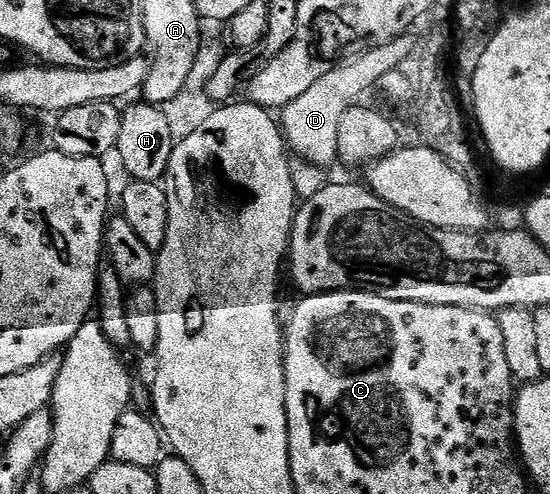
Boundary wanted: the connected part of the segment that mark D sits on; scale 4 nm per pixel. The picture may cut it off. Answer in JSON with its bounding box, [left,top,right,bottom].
[278,35,412,167]

